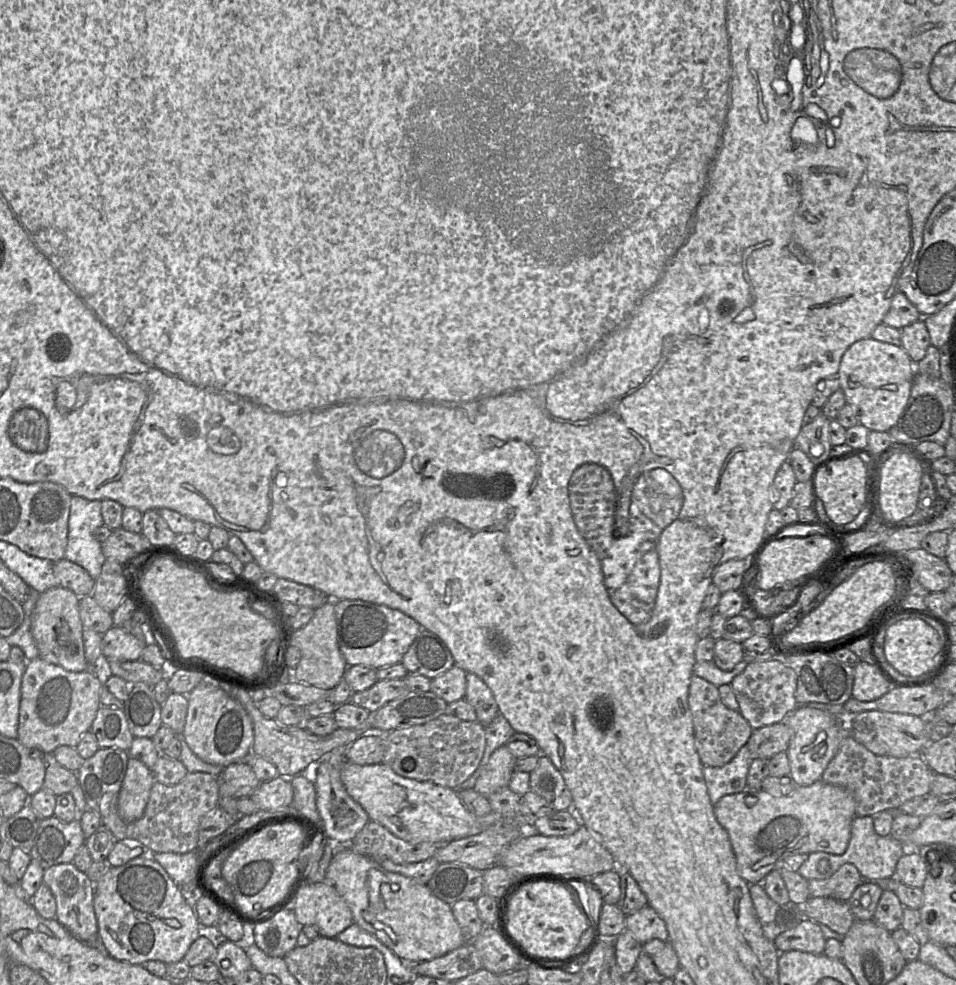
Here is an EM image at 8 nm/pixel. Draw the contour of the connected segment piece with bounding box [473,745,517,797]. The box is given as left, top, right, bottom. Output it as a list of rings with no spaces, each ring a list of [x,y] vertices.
[[[506,745],[498,747],[477,778],[473,790],[488,797],[491,793],[508,787],[516,759]]]

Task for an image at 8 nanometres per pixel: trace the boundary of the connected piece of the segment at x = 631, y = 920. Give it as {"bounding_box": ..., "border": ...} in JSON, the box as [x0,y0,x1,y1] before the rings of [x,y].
{"bounding_box":[625,905,668,945],"border":[[[649,905],[626,916],[625,930],[629,931],[642,945],[654,939],[668,940],[665,922]]]}

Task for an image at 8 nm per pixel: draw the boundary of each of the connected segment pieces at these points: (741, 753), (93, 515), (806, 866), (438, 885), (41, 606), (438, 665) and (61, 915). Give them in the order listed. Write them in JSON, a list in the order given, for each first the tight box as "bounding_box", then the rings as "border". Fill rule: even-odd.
[{"bounding_box":[703,745,753,805],"border":[[[743,745],[725,765],[703,765],[703,775],[712,805],[721,797],[745,791],[748,770],[753,760],[748,746]]]},{"bounding_box":[64,496,106,580],"border":[[[72,496],[64,558],[83,567],[94,580],[106,561],[101,543],[95,538],[95,530],[103,525],[100,500]]]},{"bounding_box":[797,817,906,883],"border":[[[855,817],[851,826],[851,836],[846,851],[841,854],[827,852],[813,852],[808,854],[806,861],[797,872],[806,880],[826,879],[836,872],[843,864],[853,864],[859,871],[862,879],[881,883],[895,878],[896,865],[900,857],[906,852],[906,847],[900,841],[888,836],[880,836],[874,830],[873,817]],[[821,860],[827,860],[829,866],[825,871],[819,871],[818,864]]]},{"bounding_box":[427,862,483,905],"border":[[[460,862],[441,863],[427,886],[436,897],[449,905],[460,900],[476,901],[483,894],[483,872]]]},{"bounding_box":[31,586,89,672],"border":[[[61,586],[40,593],[31,615],[31,633],[39,650],[39,658],[61,666],[67,671],[83,672],[89,669],[85,659],[82,638],[83,625],[79,615],[79,597]]]},{"bounding_box":[401,628,455,679],"border":[[[421,628],[401,663],[410,674],[421,674],[430,679],[455,665],[446,644],[433,632]]]},{"bounding_box":[43,862,98,941],"border":[[[73,862],[53,865],[44,870],[43,883],[46,884],[56,900],[56,920],[73,936],[86,941],[90,936],[98,934],[98,922],[94,910],[95,884],[87,873],[80,871]]]}]

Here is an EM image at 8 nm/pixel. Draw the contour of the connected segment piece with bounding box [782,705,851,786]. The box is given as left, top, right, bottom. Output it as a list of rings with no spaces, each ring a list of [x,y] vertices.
[[[799,705],[782,722],[793,730],[787,754],[790,762],[790,776],[797,786],[811,785],[820,780],[828,763],[836,754],[840,742],[851,736],[839,725],[838,720],[829,712],[807,705]]]

